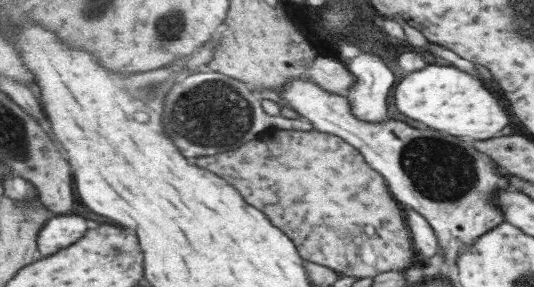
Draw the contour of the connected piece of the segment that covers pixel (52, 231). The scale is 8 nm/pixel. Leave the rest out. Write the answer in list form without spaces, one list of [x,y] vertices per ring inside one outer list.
[[[52,215],[46,226],[42,227],[38,248],[42,248],[42,256],[52,256],[62,248],[76,244],[88,230],[88,224],[82,216]]]

